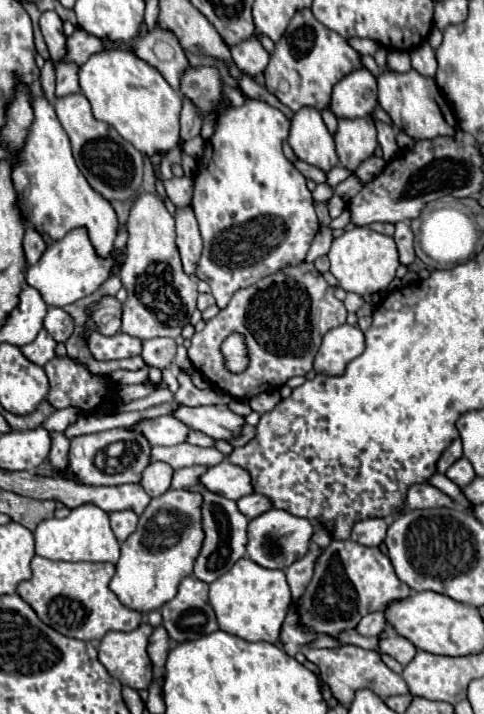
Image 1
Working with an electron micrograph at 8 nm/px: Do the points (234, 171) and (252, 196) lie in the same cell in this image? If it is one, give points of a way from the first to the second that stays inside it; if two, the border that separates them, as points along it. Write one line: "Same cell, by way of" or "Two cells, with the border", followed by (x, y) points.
Same cell, by way of (242, 184)

